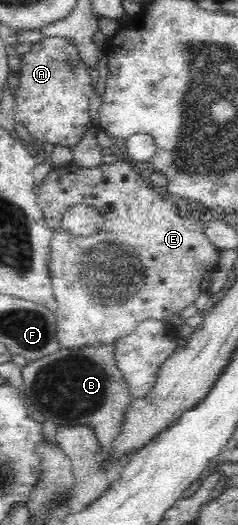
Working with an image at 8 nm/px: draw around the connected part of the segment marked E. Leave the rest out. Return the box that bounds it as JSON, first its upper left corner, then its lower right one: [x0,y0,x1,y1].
[36,162,219,347]

